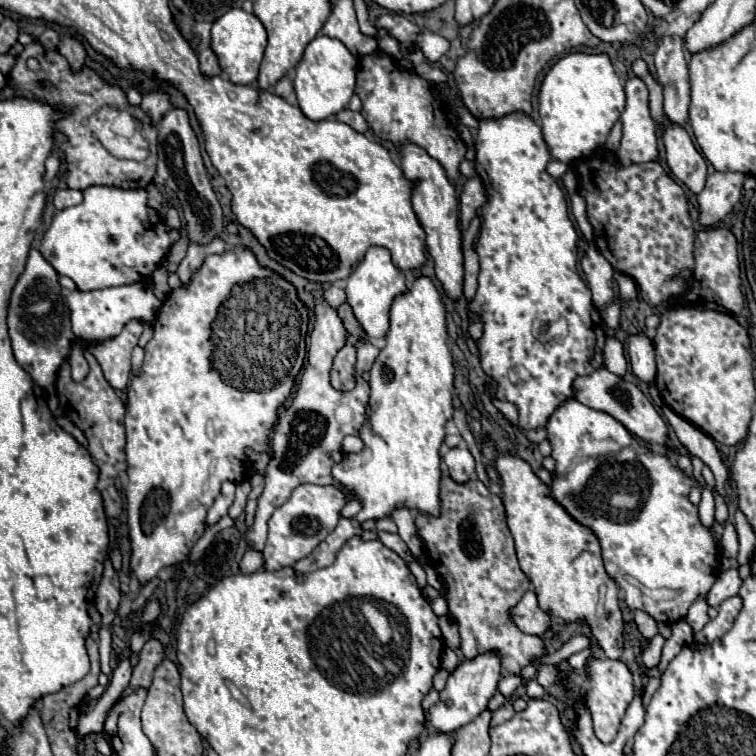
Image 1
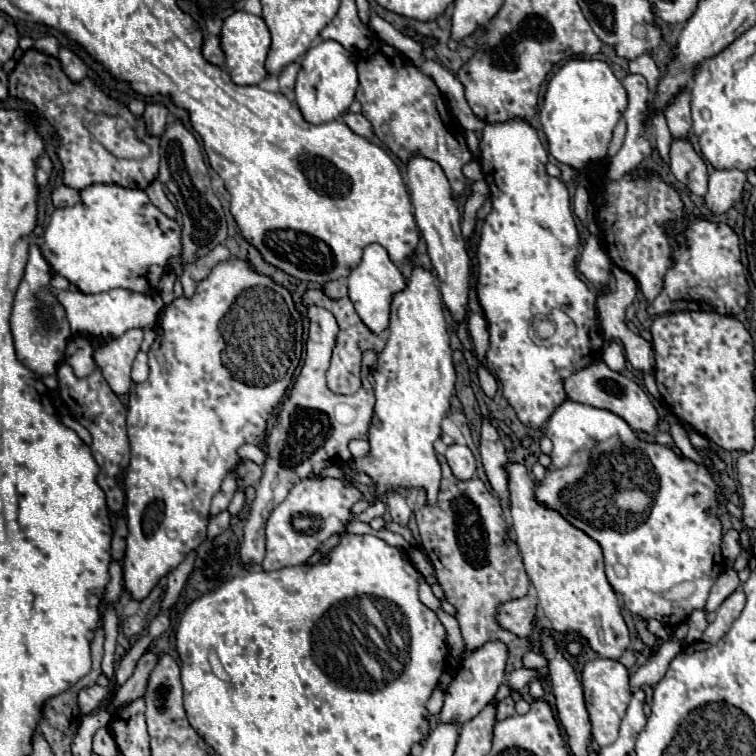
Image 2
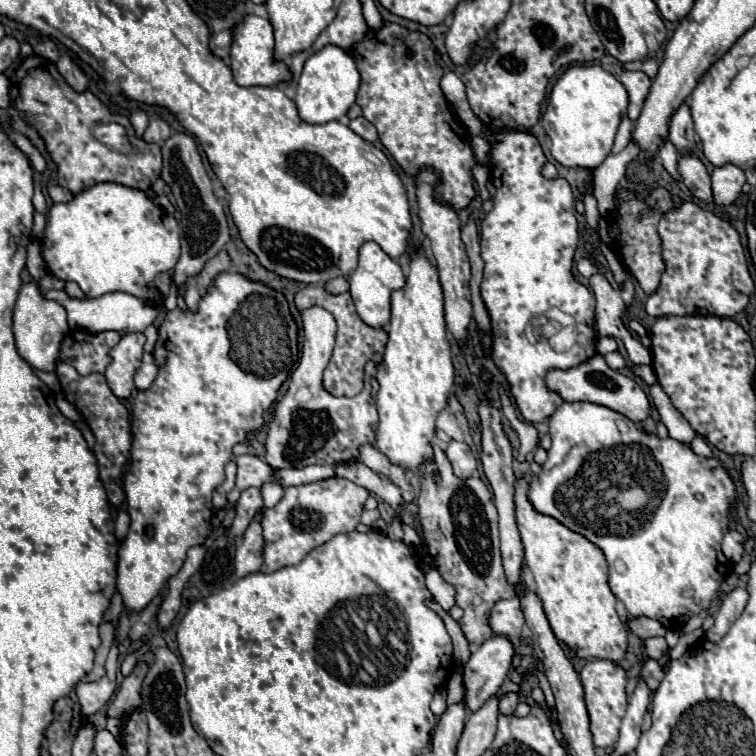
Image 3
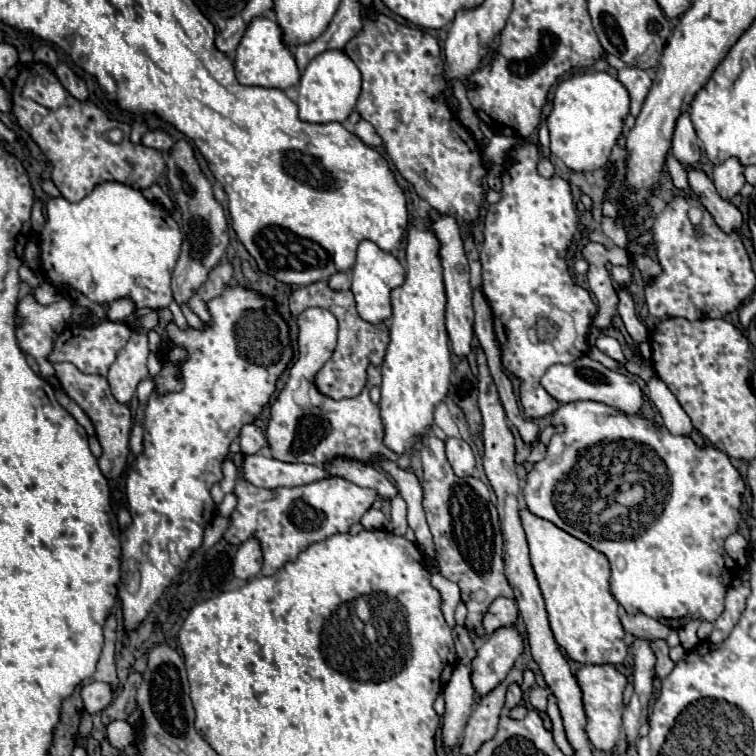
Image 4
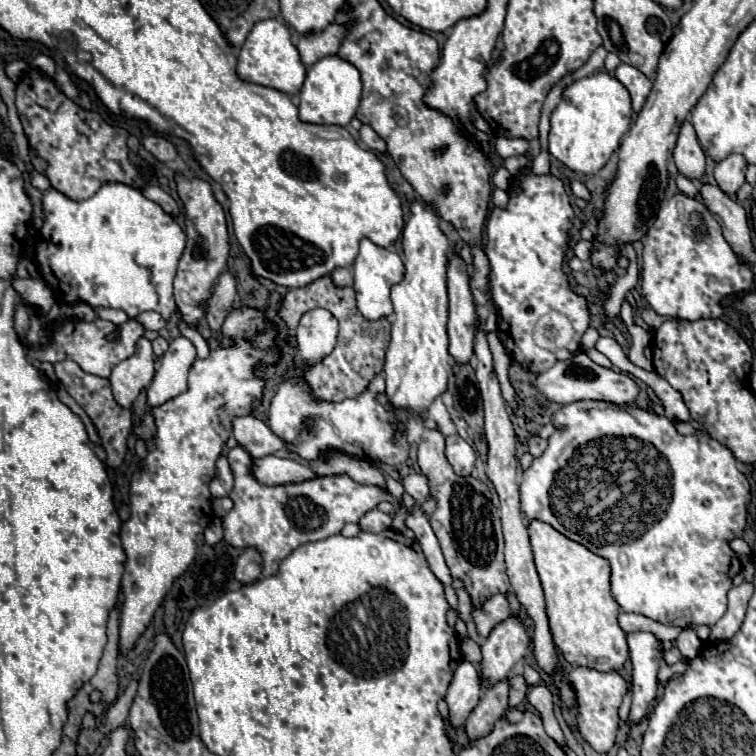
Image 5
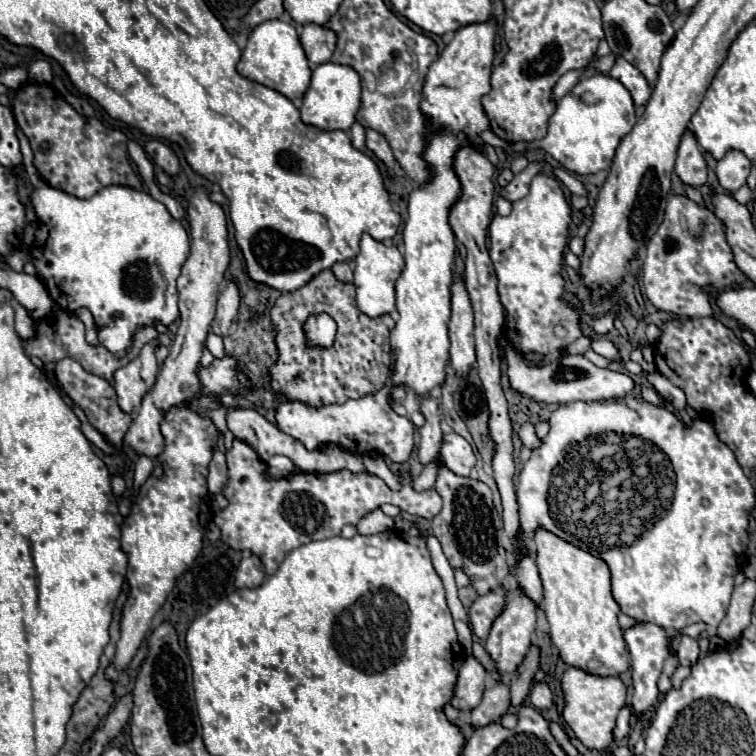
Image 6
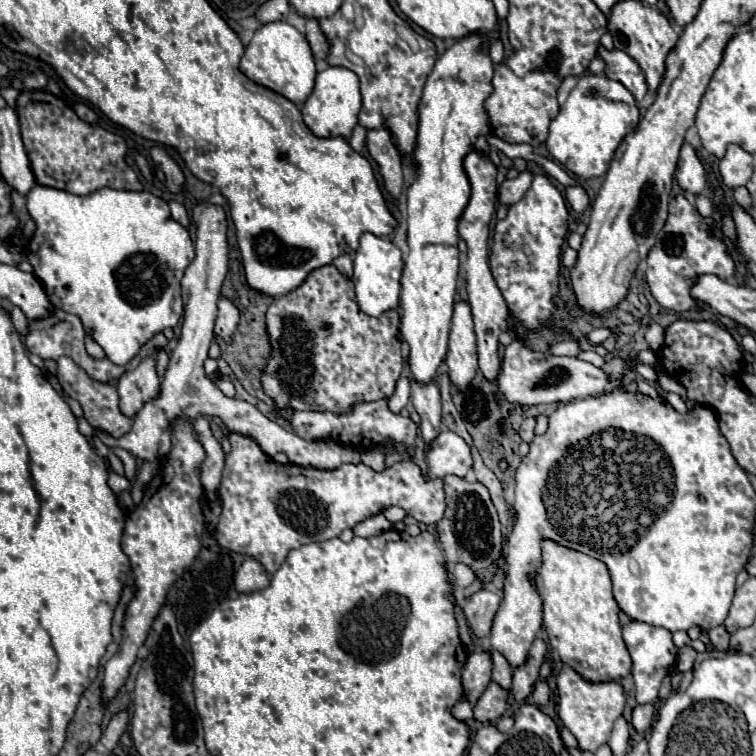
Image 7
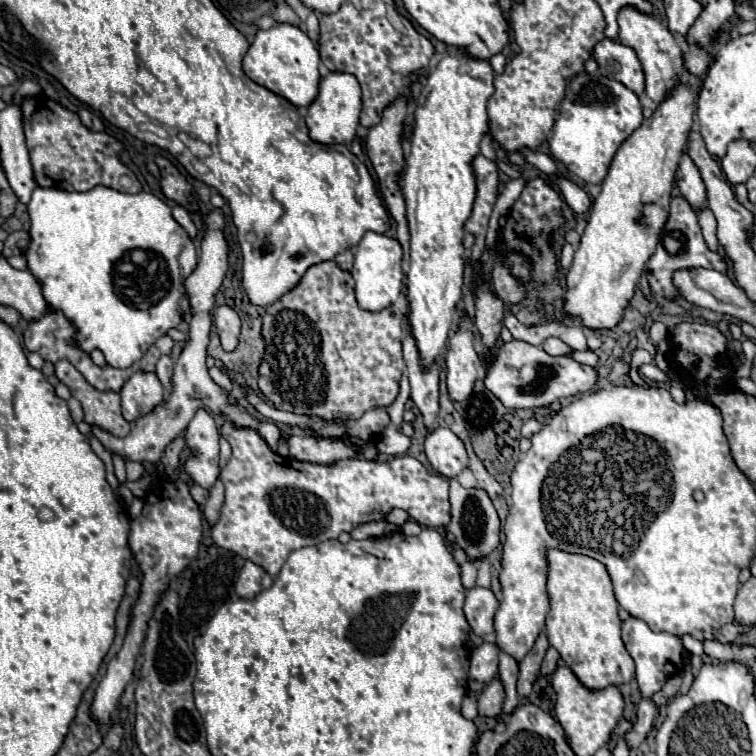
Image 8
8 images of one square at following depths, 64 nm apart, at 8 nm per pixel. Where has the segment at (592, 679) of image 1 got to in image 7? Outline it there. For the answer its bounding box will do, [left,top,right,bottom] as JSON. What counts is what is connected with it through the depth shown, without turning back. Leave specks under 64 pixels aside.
[558,666,624,752]

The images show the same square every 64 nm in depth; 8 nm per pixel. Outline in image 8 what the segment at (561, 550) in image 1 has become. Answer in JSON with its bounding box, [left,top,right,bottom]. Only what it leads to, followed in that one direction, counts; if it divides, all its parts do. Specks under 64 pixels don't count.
[546,548,634,690]

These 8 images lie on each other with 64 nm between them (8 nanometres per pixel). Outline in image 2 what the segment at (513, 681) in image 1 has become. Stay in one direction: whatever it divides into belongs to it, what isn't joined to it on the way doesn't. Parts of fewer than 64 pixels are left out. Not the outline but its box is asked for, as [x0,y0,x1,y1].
[506,668,542,692]

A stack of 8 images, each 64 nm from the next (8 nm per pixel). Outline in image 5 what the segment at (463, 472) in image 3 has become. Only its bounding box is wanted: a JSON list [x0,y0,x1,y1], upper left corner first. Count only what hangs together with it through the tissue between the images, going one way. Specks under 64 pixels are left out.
[446,434,476,476]

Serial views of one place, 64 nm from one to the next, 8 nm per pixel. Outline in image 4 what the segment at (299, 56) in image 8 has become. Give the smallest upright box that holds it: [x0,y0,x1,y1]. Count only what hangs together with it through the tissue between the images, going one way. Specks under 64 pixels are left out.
[234,16,300,88]

